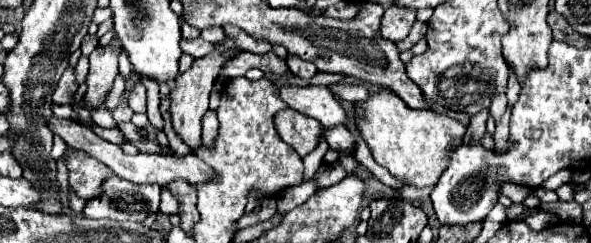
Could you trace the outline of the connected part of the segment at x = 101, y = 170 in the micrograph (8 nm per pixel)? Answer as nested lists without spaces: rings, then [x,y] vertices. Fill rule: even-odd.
[[[84,151],[70,153],[68,157],[68,173],[70,173],[70,187],[82,199],[90,199],[100,193],[100,185],[108,179],[114,171],[110,167],[98,163],[98,159],[86,155]]]

